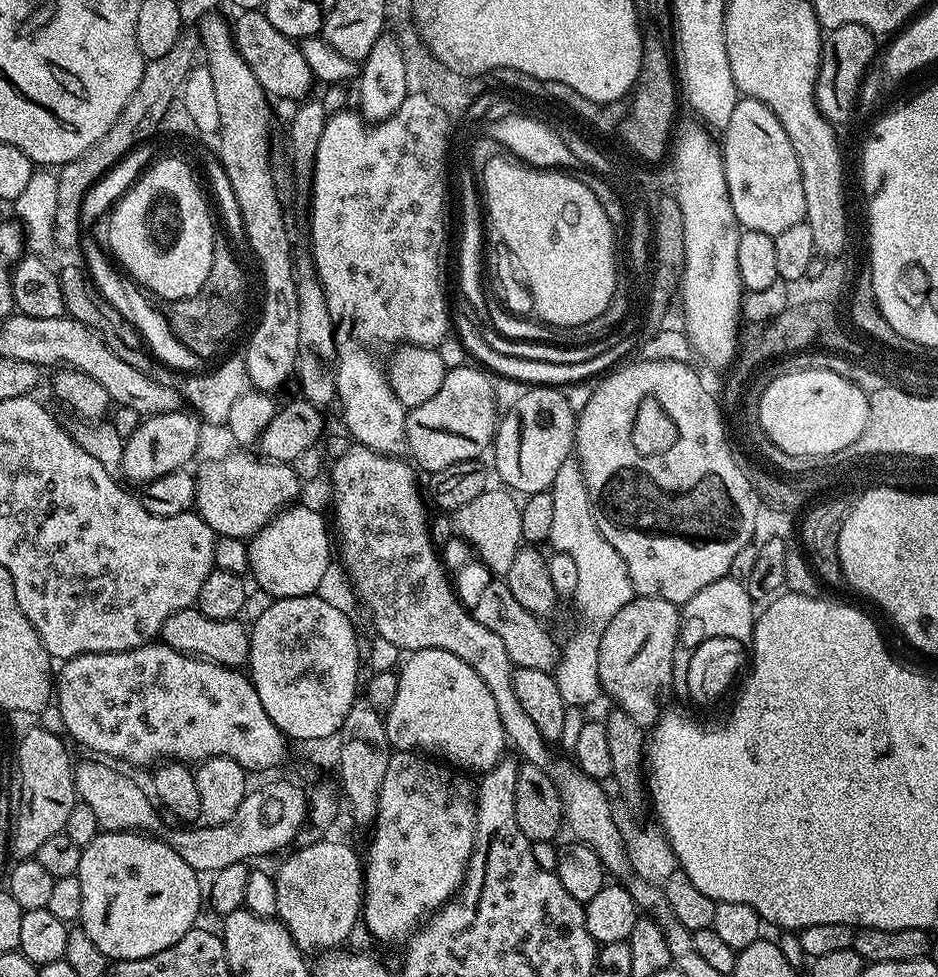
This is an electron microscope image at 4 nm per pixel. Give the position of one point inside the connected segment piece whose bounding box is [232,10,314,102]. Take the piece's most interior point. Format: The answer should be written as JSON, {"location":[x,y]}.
{"location":[277,61]}

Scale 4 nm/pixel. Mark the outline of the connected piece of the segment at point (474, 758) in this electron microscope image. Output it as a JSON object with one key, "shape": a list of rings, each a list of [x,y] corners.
{"shape":[[[427,648],[411,653],[407,659],[398,668],[398,694],[394,694],[394,702],[383,717],[385,734],[391,747],[397,752],[417,752],[439,758],[468,774],[489,772],[500,763],[506,749],[502,718],[498,718],[498,706],[494,706],[490,686],[486,686],[486,682],[474,674],[472,667],[458,658],[458,654],[450,654],[450,650]]]}

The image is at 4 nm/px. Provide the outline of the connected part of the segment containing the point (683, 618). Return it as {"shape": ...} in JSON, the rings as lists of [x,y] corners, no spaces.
{"shape":[[[724,576],[720,580],[710,582],[710,586],[702,586],[694,598],[690,598],[680,608],[680,629],[676,639],[676,649],[672,659],[671,691],[688,691],[688,663],[692,652],[706,638],[734,638],[741,642],[751,641],[752,629],[756,627],[757,613],[752,612],[754,598],[748,592],[748,585],[742,580],[732,580]]]}

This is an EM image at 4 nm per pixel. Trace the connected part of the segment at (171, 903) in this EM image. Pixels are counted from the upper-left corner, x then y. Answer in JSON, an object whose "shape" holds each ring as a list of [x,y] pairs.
{"shape":[[[105,832],[82,849],[76,871],[82,882],[82,914],[79,927],[90,934],[90,939],[109,961],[133,960],[158,954],[178,942],[191,928],[197,927],[202,904],[201,877],[163,840],[135,832]]]}

